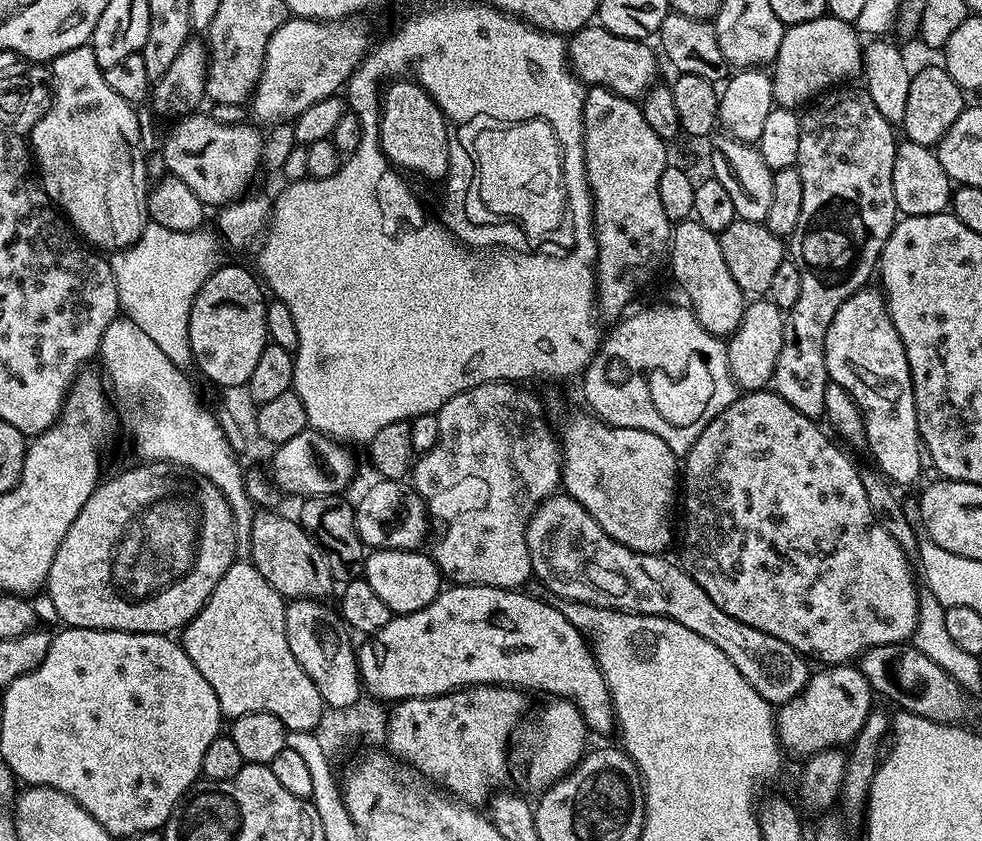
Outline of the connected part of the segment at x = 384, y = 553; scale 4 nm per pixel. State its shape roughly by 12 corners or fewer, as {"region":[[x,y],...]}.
{"region":[[377,548],[362,578],[397,616],[442,590],[431,555]]}

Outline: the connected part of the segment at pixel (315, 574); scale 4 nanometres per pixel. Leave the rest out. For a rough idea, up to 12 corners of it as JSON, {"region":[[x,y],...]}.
{"region":[[260,510],[250,563],[293,600],[323,601],[329,557],[295,519]]}

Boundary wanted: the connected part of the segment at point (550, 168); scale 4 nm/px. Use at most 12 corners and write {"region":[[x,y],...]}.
{"region":[[545,122],[478,138],[470,206],[529,232],[562,215],[561,148]]}

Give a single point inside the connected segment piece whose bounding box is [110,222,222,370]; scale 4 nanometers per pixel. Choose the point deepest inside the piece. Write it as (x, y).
(157, 278)

